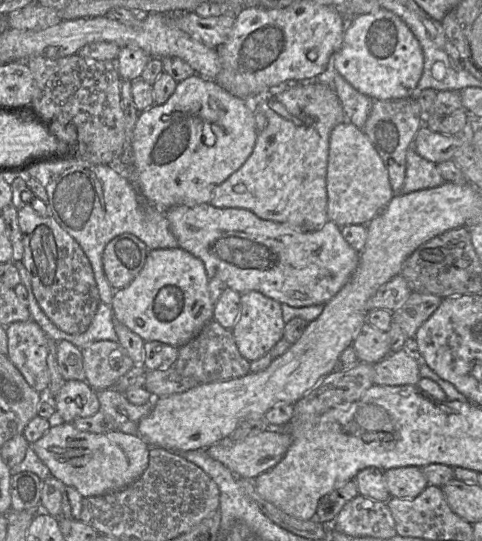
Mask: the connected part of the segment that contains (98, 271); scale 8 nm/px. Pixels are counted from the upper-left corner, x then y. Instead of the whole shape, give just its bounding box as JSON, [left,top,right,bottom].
[20,151,178,305]

